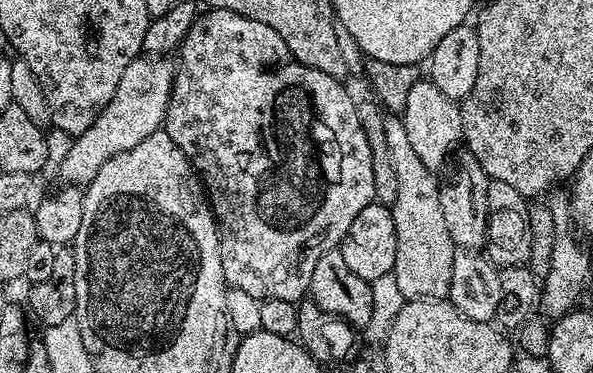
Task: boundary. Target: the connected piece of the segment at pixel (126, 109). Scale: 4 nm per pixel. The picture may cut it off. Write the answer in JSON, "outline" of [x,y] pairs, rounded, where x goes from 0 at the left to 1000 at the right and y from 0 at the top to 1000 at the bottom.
{"outline":[[[253,145],[236,147],[234,158],[211,177],[204,220],[184,263],[184,284],[164,306],[157,338],[121,373],[115,410],[108,418],[96,464],[98,480],[113,499],[145,499],[164,477],[164,456],[197,413],[238,391],[251,359],[270,351],[282,316],[282,287],[288,260],[288,233],[295,217],[297,174],[287,158]]]}

